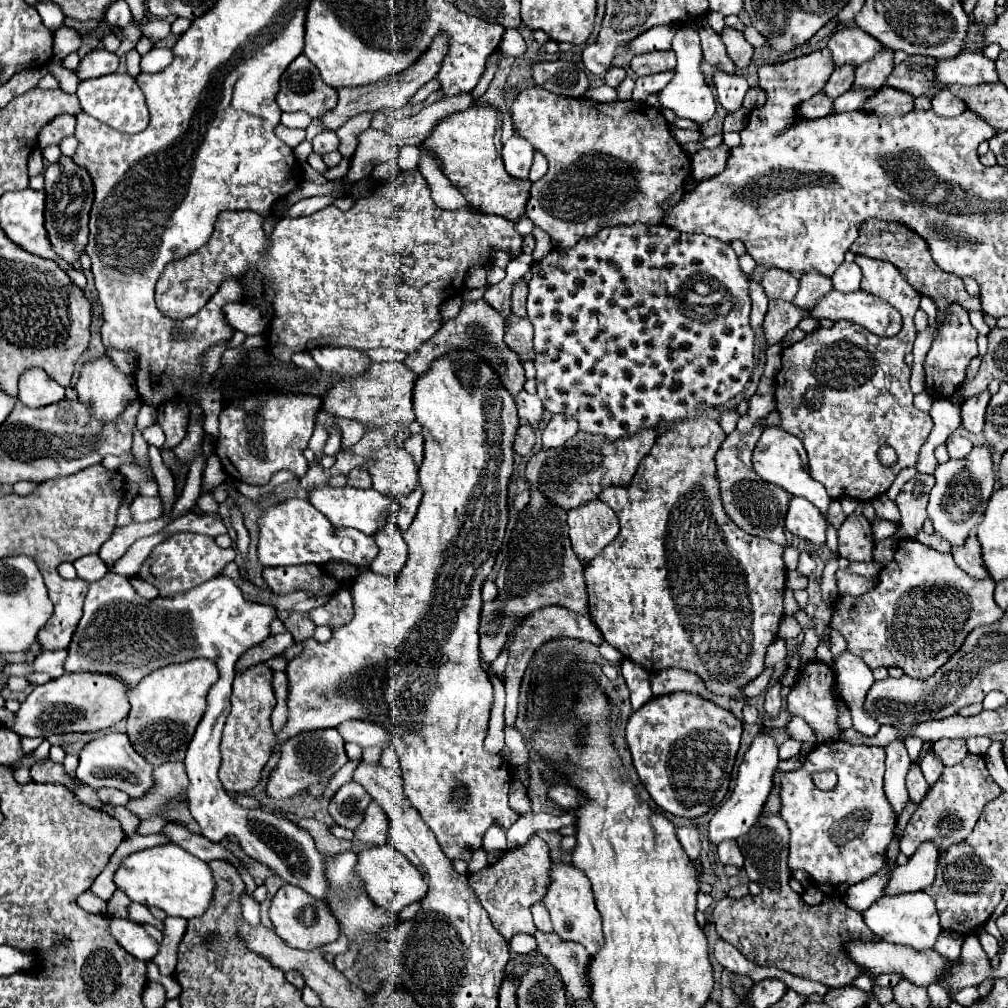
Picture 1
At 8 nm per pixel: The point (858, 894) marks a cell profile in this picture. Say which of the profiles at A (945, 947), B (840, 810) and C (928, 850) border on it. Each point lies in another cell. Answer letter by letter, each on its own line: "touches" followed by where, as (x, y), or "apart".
A: apart
B: touches (861, 881)
C: touches (886, 882)

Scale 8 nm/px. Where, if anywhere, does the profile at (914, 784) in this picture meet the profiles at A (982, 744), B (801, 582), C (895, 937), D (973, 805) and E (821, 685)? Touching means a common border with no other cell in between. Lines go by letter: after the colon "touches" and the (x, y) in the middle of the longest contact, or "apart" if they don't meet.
A: apart
B: apart
C: apart
D: touches (925, 795)
E: apart

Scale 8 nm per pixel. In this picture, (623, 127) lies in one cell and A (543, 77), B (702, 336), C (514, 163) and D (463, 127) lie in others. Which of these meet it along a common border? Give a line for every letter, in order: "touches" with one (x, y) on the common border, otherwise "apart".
A: touches (556, 93)
B: touches (606, 227)
C: touches (526, 140)
D: touches (528, 198)

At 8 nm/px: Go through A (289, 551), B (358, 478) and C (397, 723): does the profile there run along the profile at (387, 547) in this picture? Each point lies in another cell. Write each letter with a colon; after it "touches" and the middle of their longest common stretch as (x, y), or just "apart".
A: touches (377, 547)
B: apart
C: touches (403, 564)

